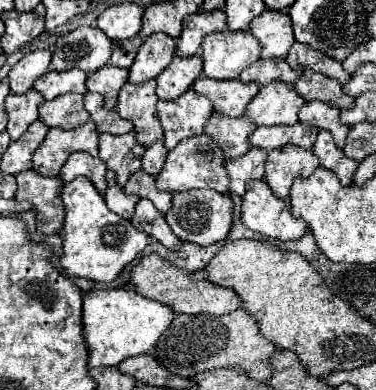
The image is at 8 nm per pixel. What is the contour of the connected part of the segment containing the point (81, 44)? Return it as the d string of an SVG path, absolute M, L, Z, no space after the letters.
M79 27L57 39L53 69L67 71L79 67L87 73L97 71L109 63L111 45L111 39L97 27Z

